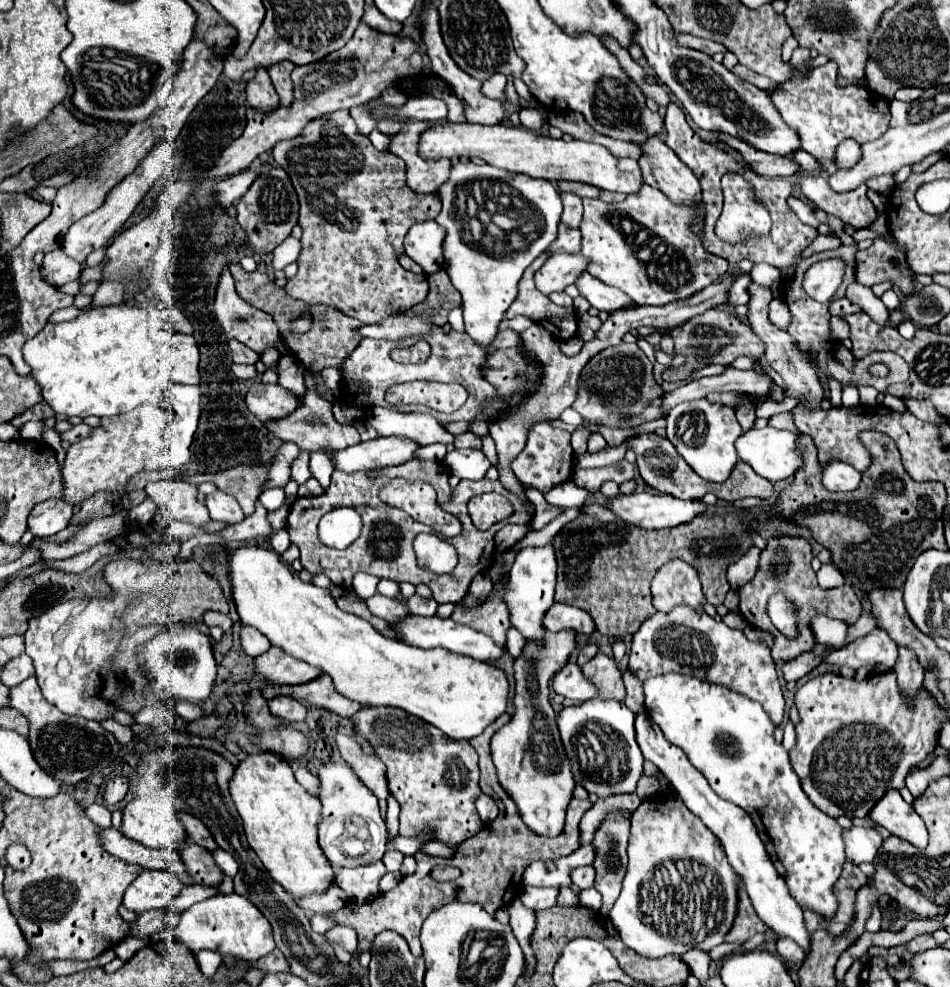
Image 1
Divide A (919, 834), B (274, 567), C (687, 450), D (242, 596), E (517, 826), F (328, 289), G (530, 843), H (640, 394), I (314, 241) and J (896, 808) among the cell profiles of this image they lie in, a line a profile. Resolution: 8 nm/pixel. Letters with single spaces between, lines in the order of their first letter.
A J
B D
C
E G
F I
H

